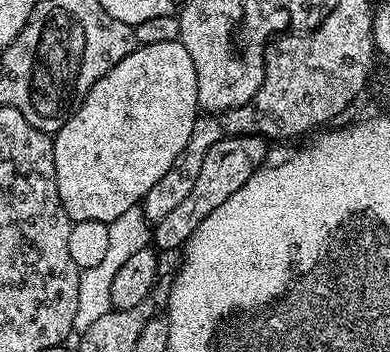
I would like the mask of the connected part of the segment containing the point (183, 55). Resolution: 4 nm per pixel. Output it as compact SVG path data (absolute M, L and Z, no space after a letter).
M181 42L137 46L134 52L130 52L130 56L126 56L126 60L118 60L118 64L114 64L114 68L110 68L110 72L106 72L106 76L102 76L102 80L98 80L90 88L89 94L92 98L85 96L70 116L70 120L66 120L66 124L52 139L54 172L57 178L58 196L61 198L60 209L64 210L68 221L72 224L84 221L98 221L105 224L120 222L123 214L131 206L139 207L144 201L146 192L150 192L150 188L154 188L154 184L158 184L158 180L162 180L162 176L170 172L172 165L184 153L186 144L190 140L190 132L194 132L194 120L198 116L196 105L201 105L202 102L198 96L198 76L194 72L194 60L190 60L190 52L186 52Z

